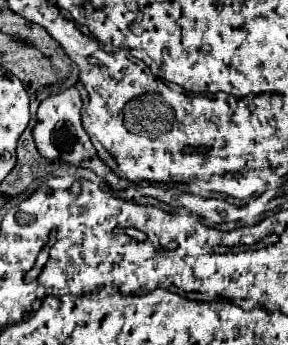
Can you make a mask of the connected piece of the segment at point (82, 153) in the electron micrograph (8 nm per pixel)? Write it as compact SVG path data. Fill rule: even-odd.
M67 88L55 96L49 96L41 102L37 110L37 124L33 128L33 138L41 156L49 160L59 160L65 164L73 164L79 168L89 168L97 176L113 176L111 170L97 156L87 132L81 126L81 96L77 88Z

